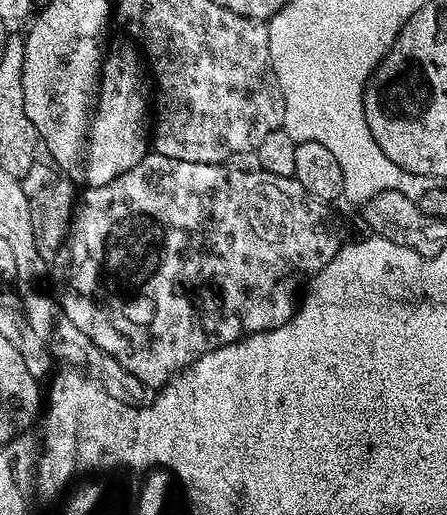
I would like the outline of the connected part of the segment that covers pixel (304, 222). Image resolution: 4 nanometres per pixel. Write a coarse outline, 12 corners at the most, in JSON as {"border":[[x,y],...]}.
{"border":[[148,152],[79,195],[63,317],[144,387],[292,319],[295,178]]}

